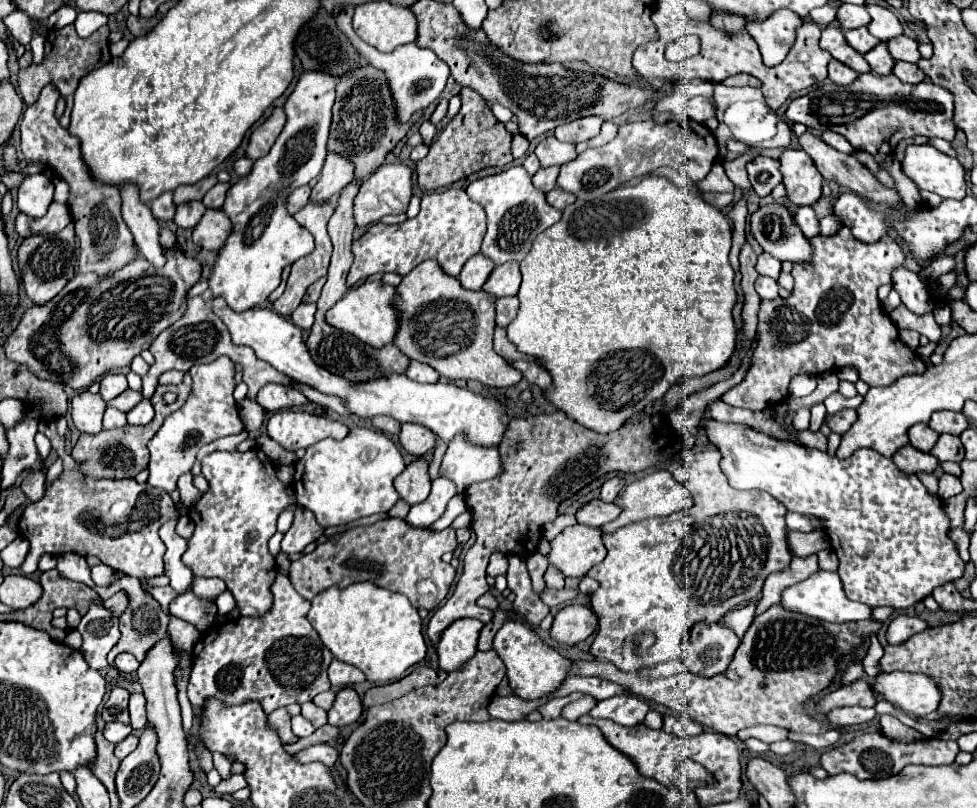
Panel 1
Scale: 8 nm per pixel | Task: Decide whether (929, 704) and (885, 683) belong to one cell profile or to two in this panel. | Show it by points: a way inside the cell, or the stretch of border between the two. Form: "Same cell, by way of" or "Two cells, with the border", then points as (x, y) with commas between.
Same cell, by way of (905, 697)

